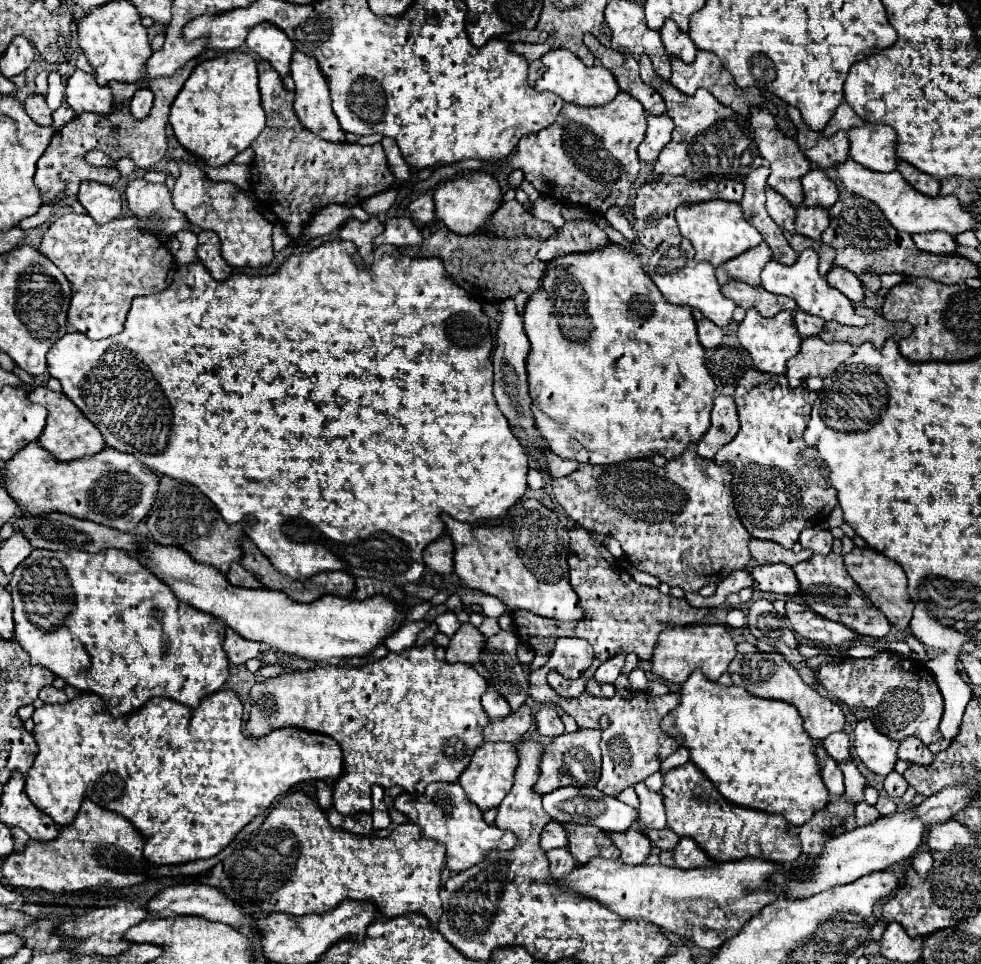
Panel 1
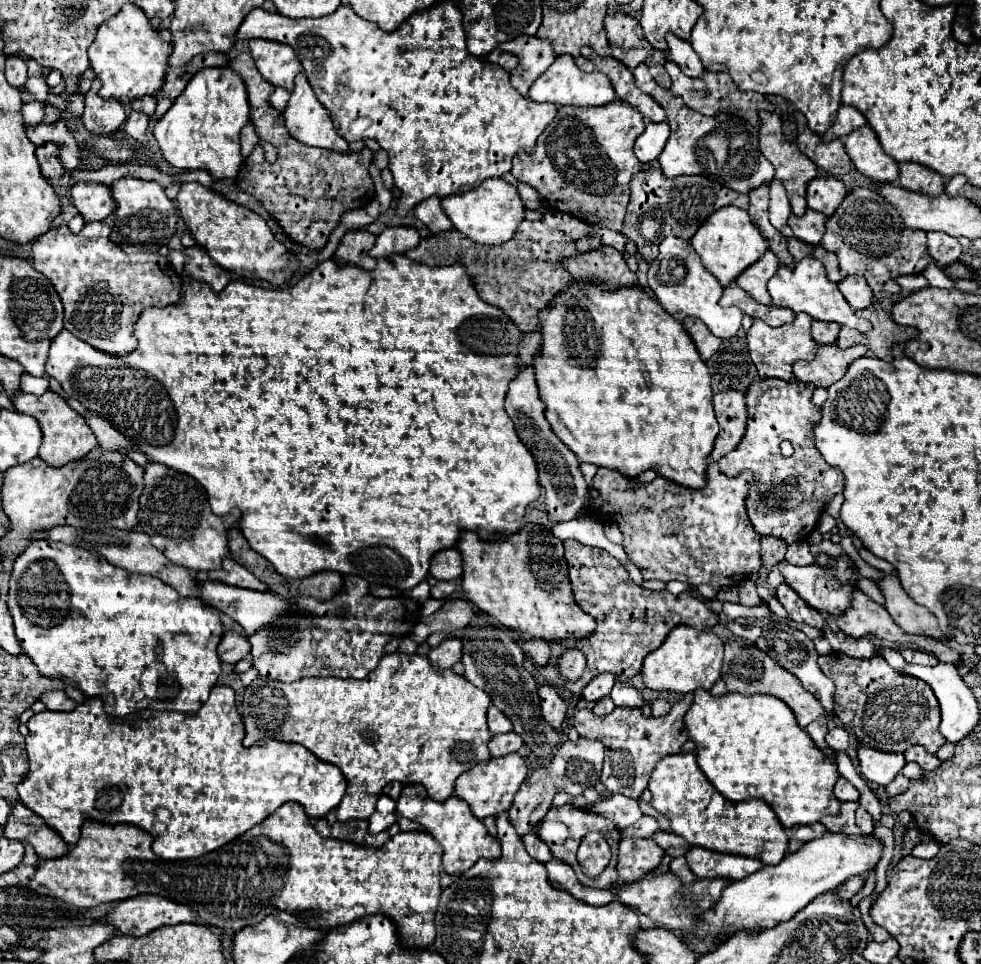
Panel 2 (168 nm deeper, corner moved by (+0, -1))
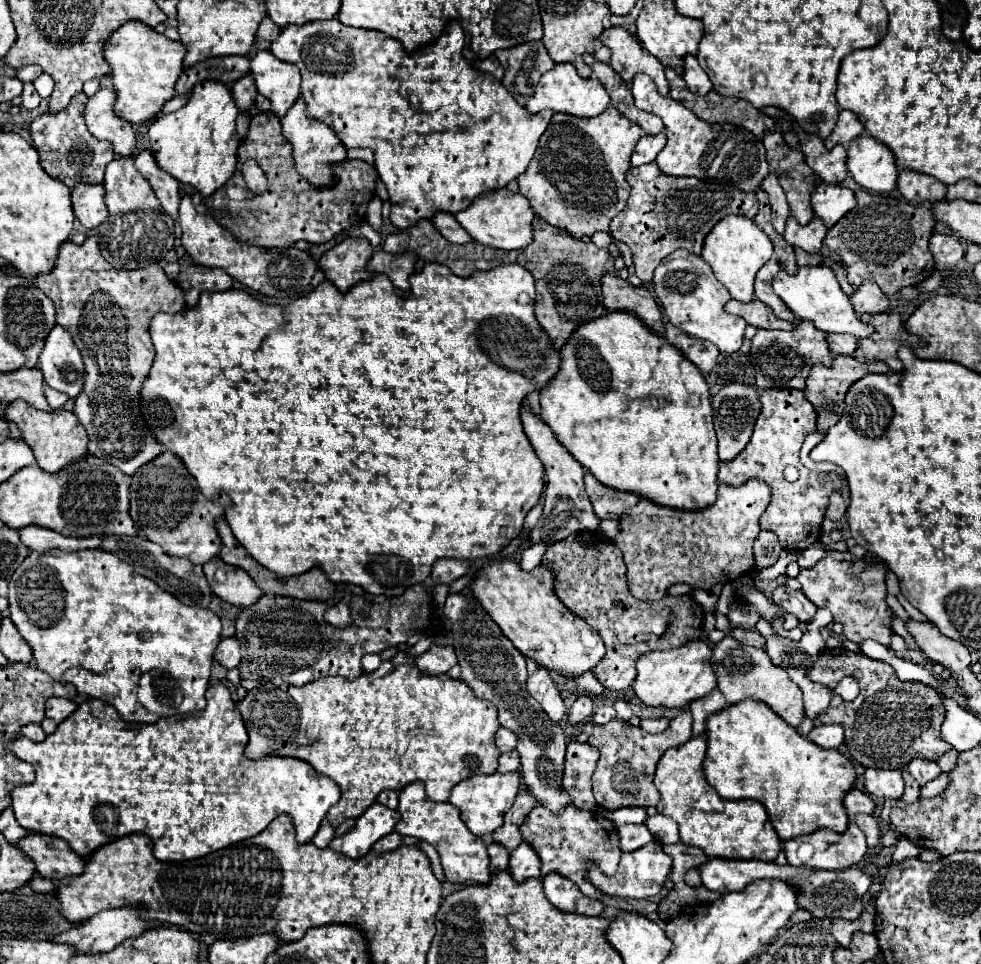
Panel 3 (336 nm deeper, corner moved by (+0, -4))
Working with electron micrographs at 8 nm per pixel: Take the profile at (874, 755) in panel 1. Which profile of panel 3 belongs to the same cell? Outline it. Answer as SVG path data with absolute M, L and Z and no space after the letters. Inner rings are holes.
M867 769L865 771L865 789L869 795L879 799L901 799L903 797L903 777L901 771L883 771Z

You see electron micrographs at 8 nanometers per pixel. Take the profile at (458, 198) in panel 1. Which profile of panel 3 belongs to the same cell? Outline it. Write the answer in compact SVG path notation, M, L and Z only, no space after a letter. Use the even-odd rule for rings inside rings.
M499 189L487 195L481 195L469 209L455 215L455 219L461 223L461 227L479 243L503 249L503 251L517 251L527 247L533 241L533 219L535 211L529 205L529 199L521 193L511 193L509 189Z

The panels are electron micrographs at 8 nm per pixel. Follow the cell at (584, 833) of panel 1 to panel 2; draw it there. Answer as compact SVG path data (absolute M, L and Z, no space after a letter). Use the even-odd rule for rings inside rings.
M573 804L553 806L553 808L547 812L545 820L541 820L541 824L537 824L537 834L541 836L541 840L545 840L545 842L549 844L549 848L551 848L551 852L553 852L555 858L559 858L559 860L563 860L563 862L567 862L567 864L573 866L573 870L575 870L577 878L581 880L581 884L593 886L593 888L609 888L609 884L613 884L613 880L617 880L617 870L615 870L615 866L617 866L617 828L611 828L611 824L609 824L605 818L593 816L593 814L581 810L581 808L573 806ZM589 832L599 832L603 838L607 838L607 842L609 842L609 846L611 846L611 862L609 862L609 866L607 866L597 878L587 876L587 874L581 870L579 862L577 862L577 850L579 850L581 838L587 836Z

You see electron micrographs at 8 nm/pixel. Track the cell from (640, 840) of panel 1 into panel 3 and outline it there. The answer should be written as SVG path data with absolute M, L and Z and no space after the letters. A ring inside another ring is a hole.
M651 841L651 843L647 843L645 847L641 847L637 851L623 853L617 875L607 877L607 875L601 873L595 864L590 863L588 880L604 894L615 897L629 897L629 899L647 899L647 897L657 895L663 889L663 885L665 885L665 881L671 873L671 863L673 861L663 851L663 845L659 841Z

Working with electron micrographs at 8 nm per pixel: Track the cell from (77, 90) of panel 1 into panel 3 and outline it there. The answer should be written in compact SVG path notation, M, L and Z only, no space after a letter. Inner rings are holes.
M99 89L85 107L87 129L93 137L113 143L113 149L121 157L133 157L137 139L131 123L125 123L113 113L117 93L111 89Z

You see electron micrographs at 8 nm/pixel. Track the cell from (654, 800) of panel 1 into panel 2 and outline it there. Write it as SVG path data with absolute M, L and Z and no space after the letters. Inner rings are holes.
M641 816L637 824L629 826L623 836L633 836L633 838L651 838L659 830L659 820L653 816Z

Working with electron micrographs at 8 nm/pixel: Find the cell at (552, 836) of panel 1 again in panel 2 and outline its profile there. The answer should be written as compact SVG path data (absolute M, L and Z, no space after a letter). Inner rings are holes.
M529 832L523 840L525 840L525 848L527 848L527 852L529 852L535 860L549 862L549 860L553 858L553 854L549 852L549 846L547 846L539 836L535 836L535 832Z

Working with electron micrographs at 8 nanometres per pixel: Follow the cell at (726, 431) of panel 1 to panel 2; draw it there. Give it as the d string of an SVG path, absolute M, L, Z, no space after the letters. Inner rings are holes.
M723 390L715 394L715 416L719 422L719 436L711 450L711 460L719 460L729 454L745 434L747 422L747 408L745 408L745 394L739 390Z

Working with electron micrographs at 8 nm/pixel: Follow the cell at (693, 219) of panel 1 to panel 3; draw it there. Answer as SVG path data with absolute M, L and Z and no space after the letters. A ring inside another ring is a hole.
M727 215L705 237L701 257L711 265L717 281L729 289L733 299L749 303L755 299L755 289L753 289L755 275L773 257L773 245L771 245L771 239L751 219Z

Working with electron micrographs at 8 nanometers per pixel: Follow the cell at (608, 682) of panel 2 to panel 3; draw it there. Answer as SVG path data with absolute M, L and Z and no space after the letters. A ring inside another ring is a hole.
M583 695L583 697L579 697L579 699L573 703L573 707L569 709L569 713L567 713L567 723L571 723L571 725L575 727L575 725L587 721L587 719L591 717L591 713L593 713L593 701L591 701L591 697Z

